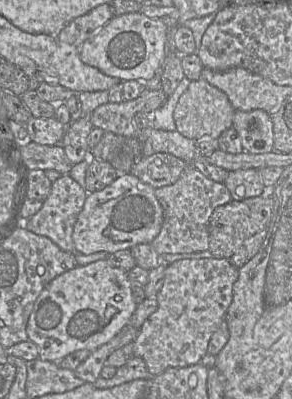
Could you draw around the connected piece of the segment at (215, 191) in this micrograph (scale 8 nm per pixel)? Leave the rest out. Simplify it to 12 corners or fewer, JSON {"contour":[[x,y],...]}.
{"contour":[[188,164],[154,192],[158,254],[207,251],[210,217],[232,200]]}

